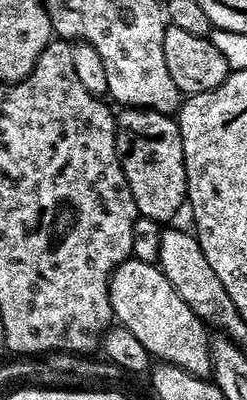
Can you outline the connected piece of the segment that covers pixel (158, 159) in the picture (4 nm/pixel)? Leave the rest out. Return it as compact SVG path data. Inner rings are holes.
M127 107L116 116L116 120L117 155L121 159L121 168L127 177L138 216L150 218L160 225L176 220L173 218L180 213L181 207L183 211L189 194L183 137L176 118L145 107Z

